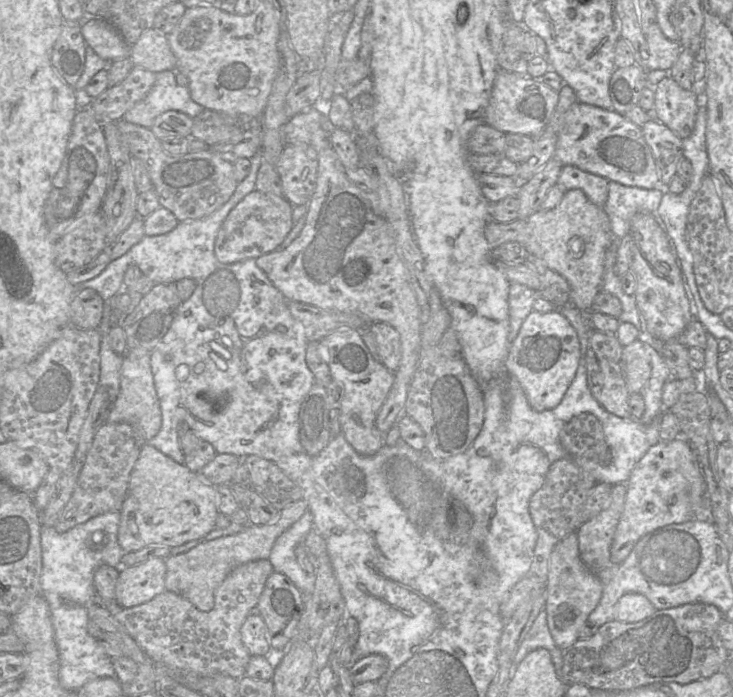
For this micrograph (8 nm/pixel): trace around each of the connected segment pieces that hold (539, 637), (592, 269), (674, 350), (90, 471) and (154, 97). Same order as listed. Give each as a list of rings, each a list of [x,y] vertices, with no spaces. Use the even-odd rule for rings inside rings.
[[[542,610],[533,622],[526,637],[520,644],[514,658],[515,666],[531,651],[542,648],[549,651],[556,673],[561,676],[563,653],[554,642],[546,621],[546,613]]]
[[[571,189],[565,191],[555,208],[539,210],[527,222],[528,252],[568,282],[574,306],[591,313],[594,298],[601,290],[605,254],[613,238],[605,210],[593,204],[582,190]]]
[[[640,333],[638,338],[659,353],[669,369],[669,379],[684,380],[693,376],[694,370],[689,364],[688,347],[677,339],[662,341],[649,333]]]
[[[105,423],[96,431],[73,493],[54,526],[58,533],[64,533],[98,515],[120,511],[140,447],[138,436],[128,423]]]
[[[174,70],[156,73],[156,82],[150,92],[123,116],[122,120],[151,128],[157,116],[167,111],[183,112],[192,119],[205,108],[194,102],[187,87],[179,86]]]

